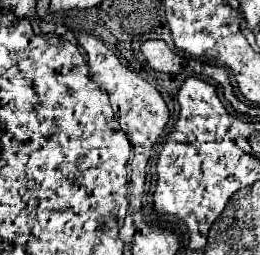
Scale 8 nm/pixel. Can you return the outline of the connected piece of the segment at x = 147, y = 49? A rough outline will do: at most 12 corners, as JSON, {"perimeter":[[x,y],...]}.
{"perimeter":[[163,40],[141,44],[149,66],[177,74],[187,60]]}

